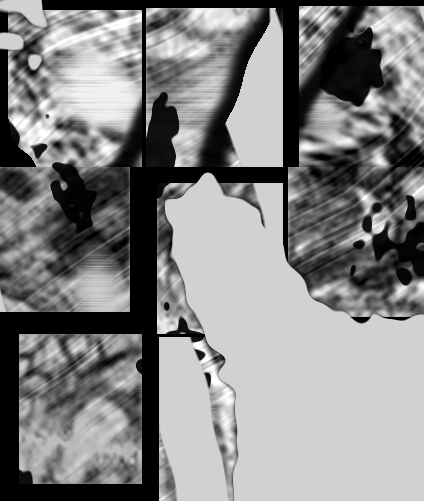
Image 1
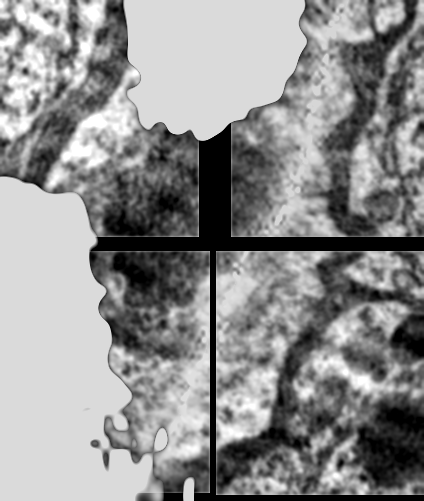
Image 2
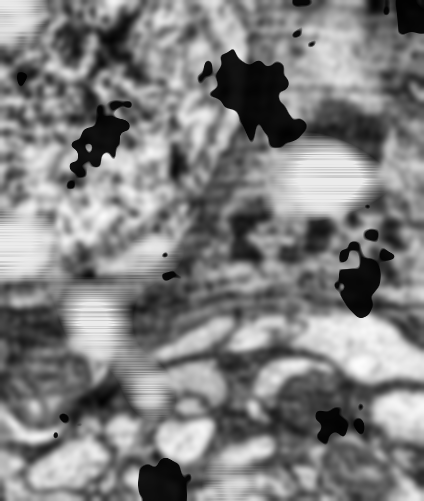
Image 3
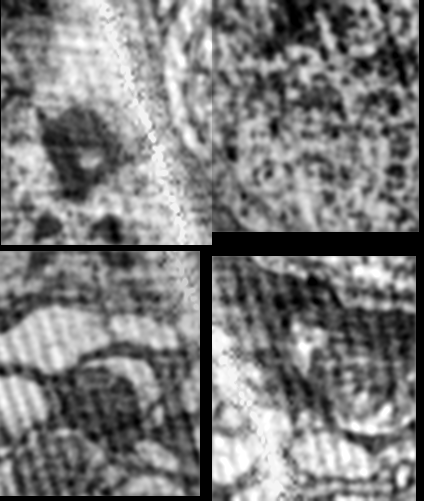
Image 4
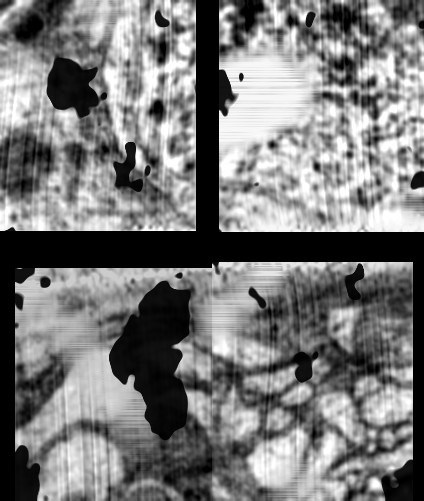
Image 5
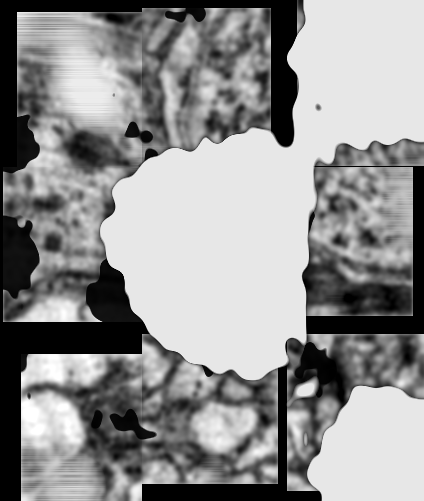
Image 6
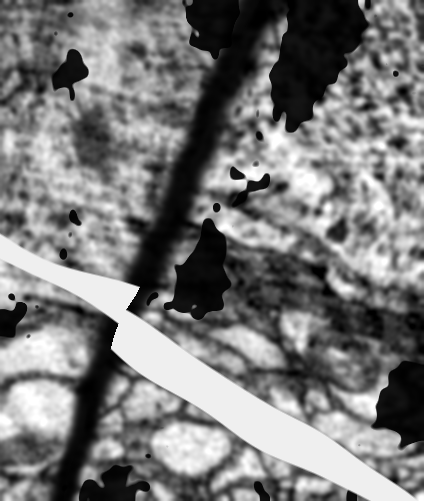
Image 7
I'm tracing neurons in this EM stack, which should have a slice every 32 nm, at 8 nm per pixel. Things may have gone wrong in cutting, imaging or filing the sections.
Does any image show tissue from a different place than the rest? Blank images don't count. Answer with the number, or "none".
2

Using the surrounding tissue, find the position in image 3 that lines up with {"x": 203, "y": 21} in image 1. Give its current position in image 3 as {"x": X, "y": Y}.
{"x": 234, "y": 338}

